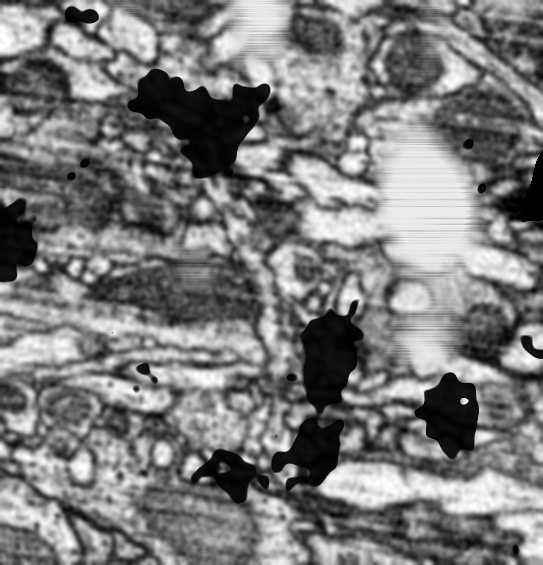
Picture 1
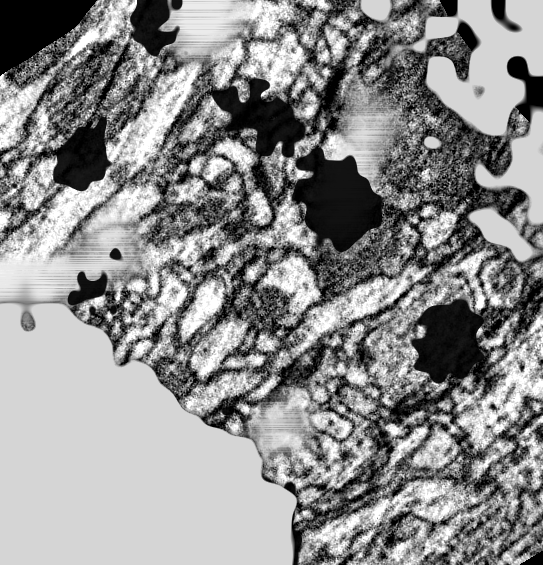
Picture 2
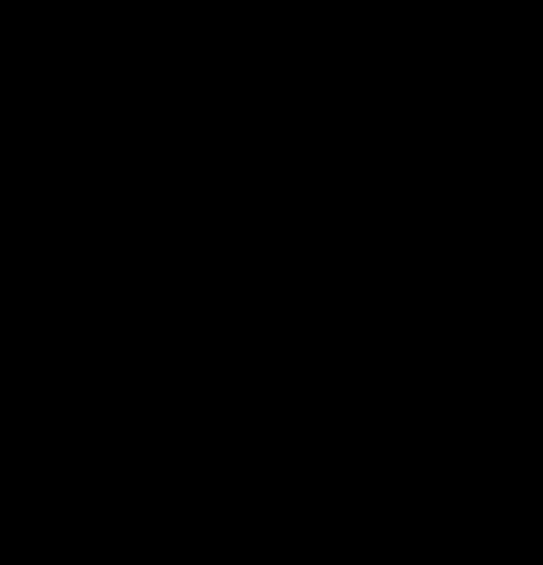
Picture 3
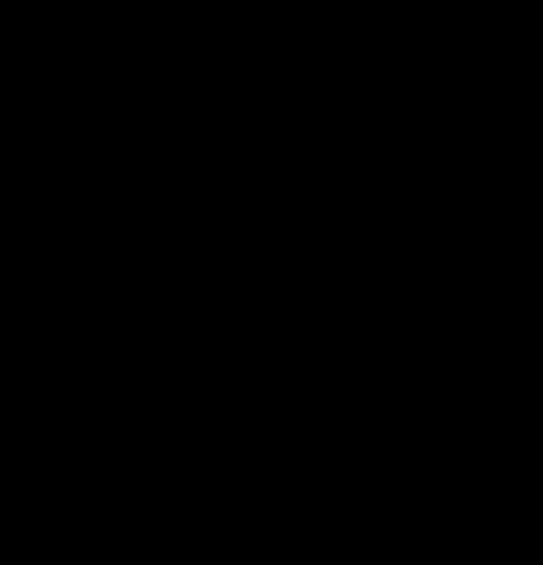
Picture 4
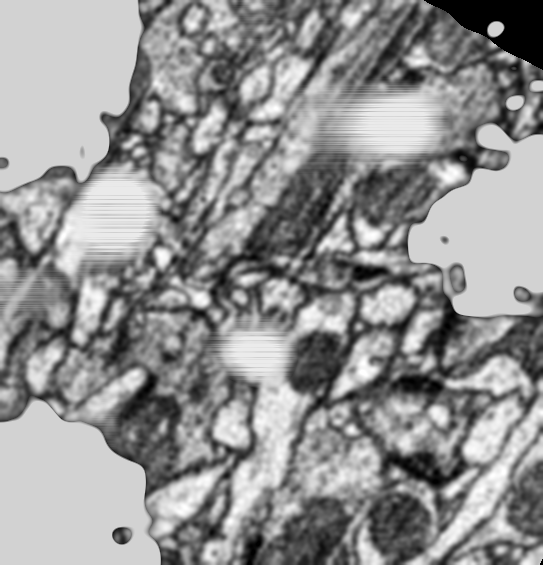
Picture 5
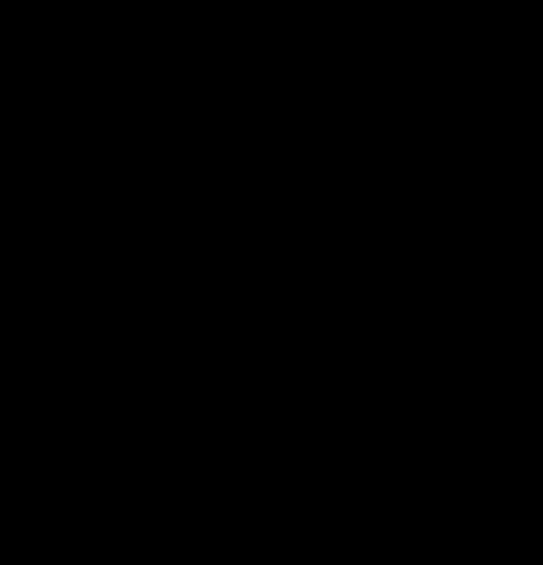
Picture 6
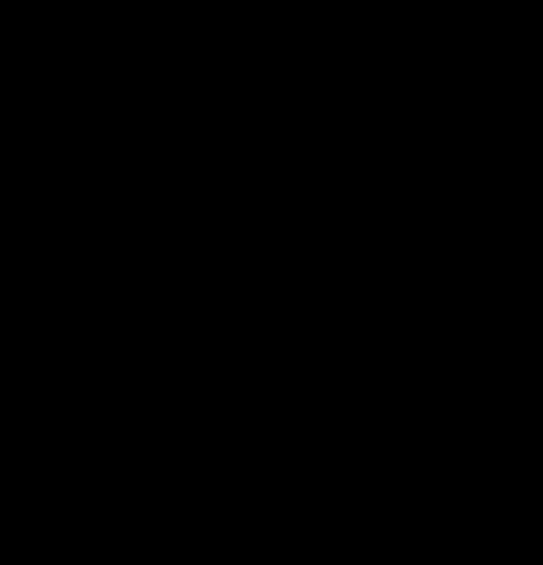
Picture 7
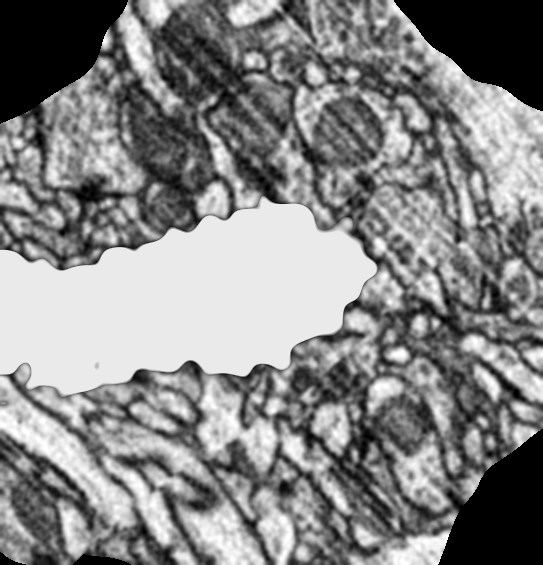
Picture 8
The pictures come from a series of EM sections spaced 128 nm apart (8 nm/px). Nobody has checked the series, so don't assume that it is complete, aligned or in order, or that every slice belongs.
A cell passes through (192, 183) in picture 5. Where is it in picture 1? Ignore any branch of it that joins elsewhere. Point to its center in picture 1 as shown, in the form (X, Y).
(243, 401)

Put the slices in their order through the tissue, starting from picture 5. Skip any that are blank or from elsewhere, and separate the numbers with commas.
5, 1, 2, 8

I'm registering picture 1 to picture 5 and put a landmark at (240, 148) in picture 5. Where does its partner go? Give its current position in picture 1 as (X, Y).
(176, 369)

